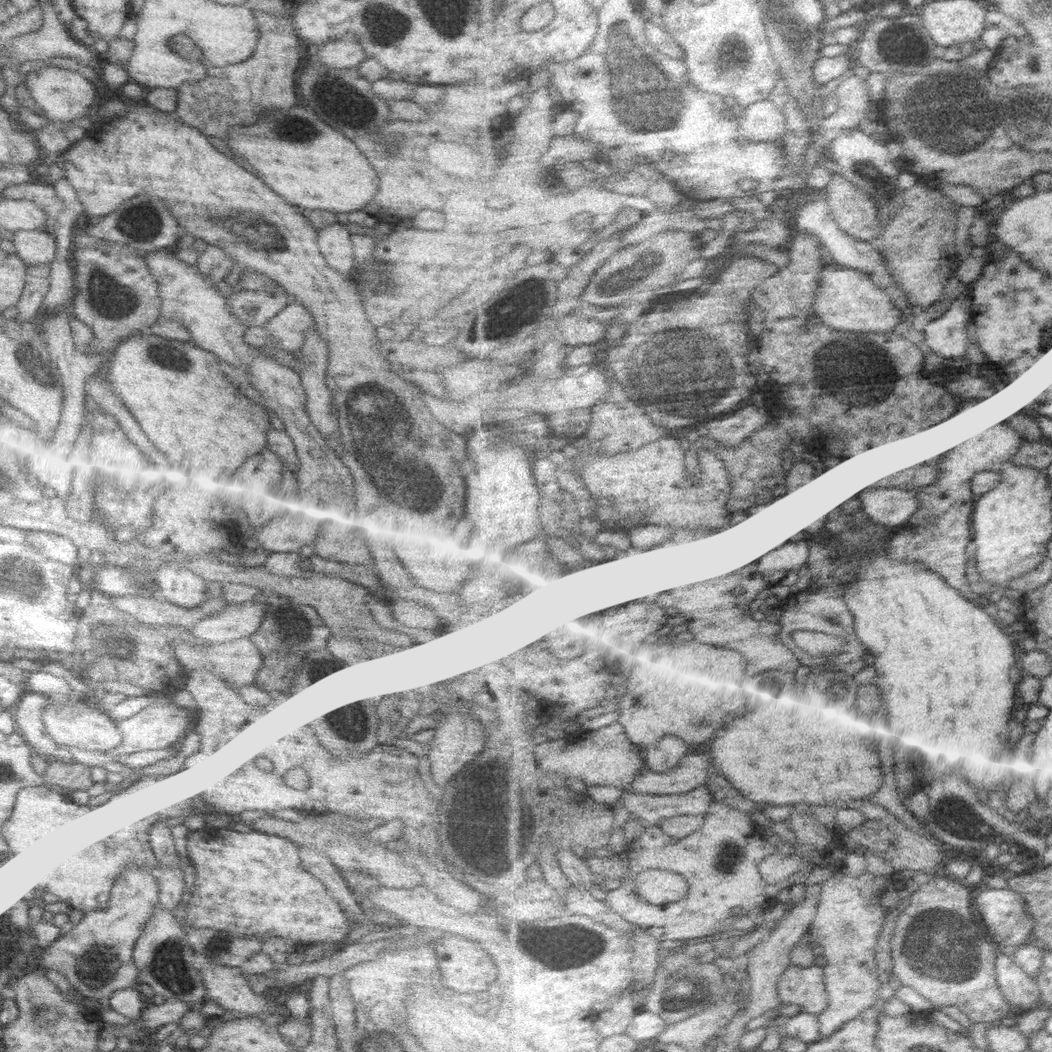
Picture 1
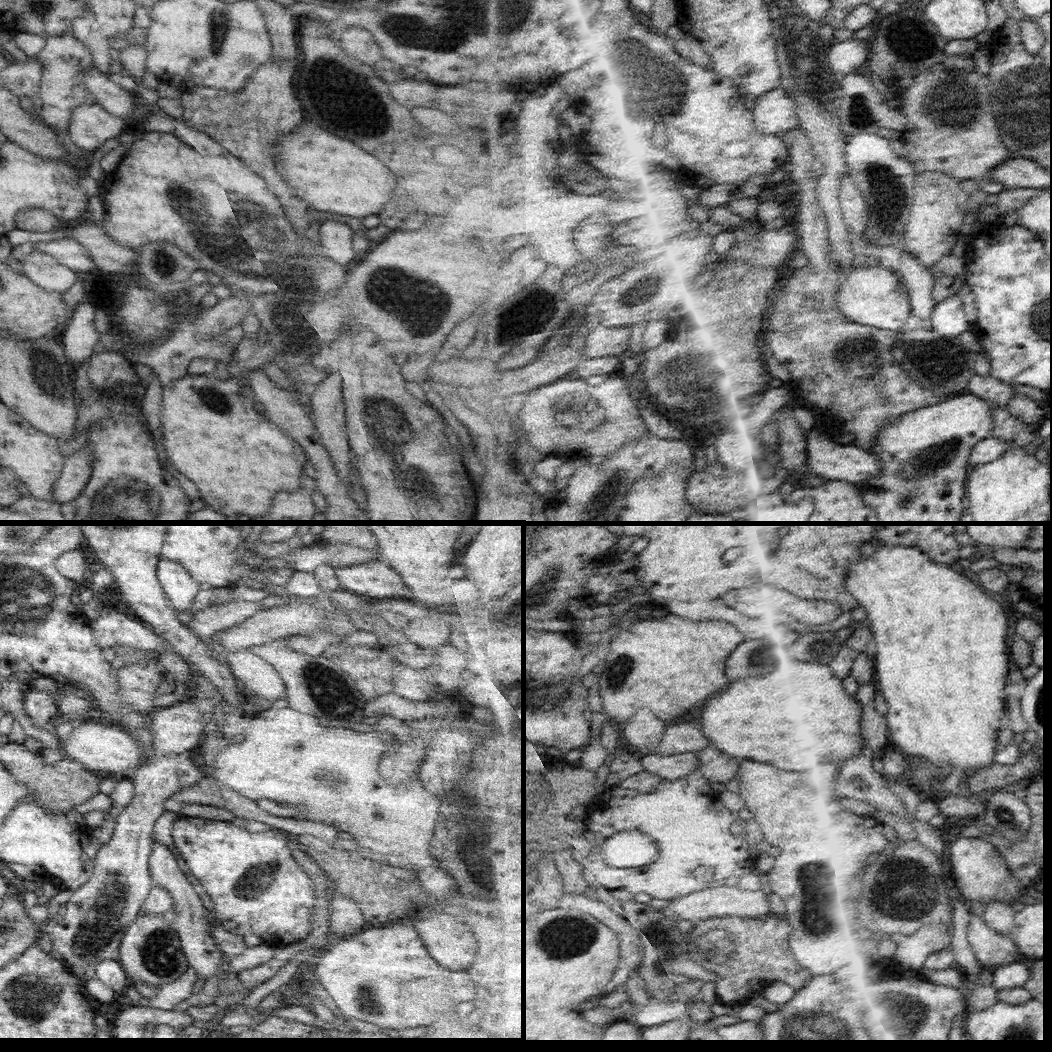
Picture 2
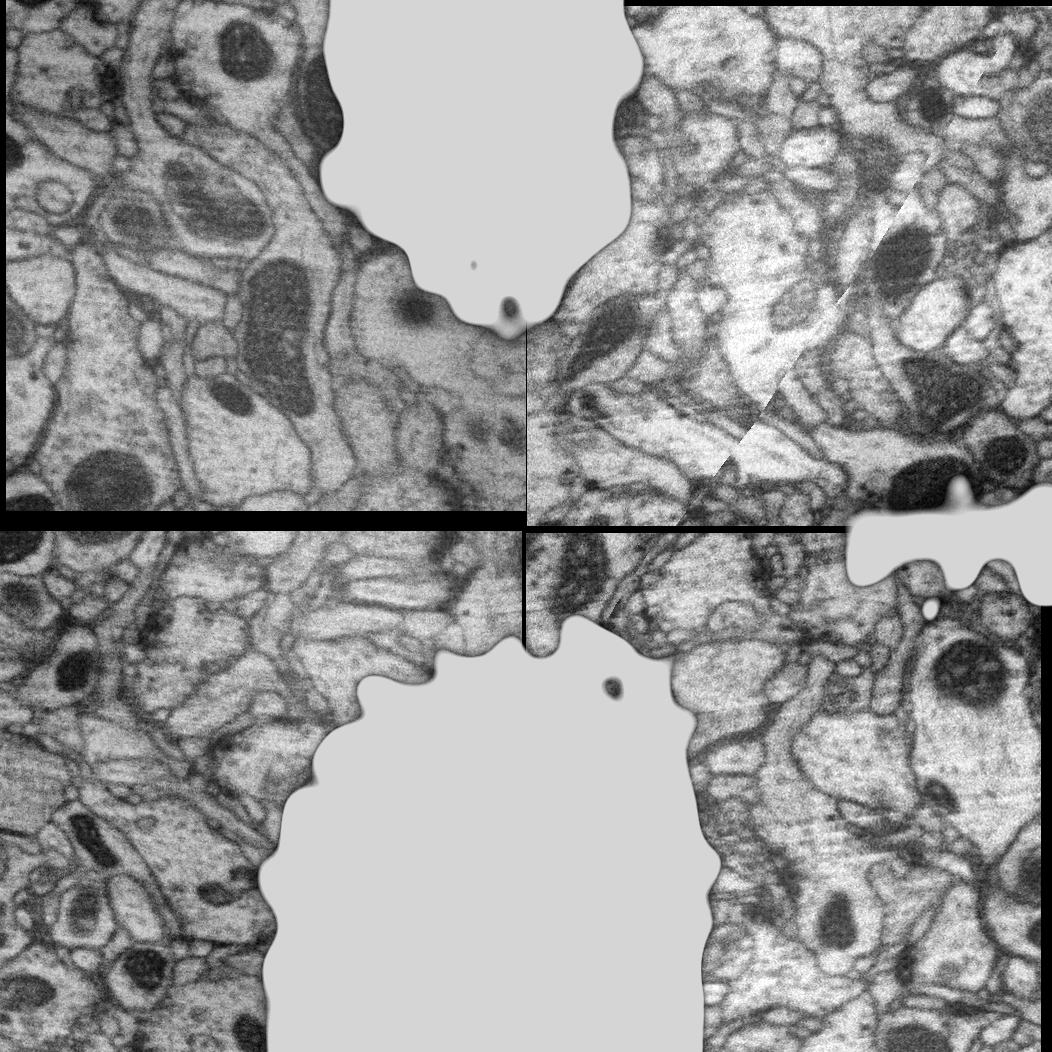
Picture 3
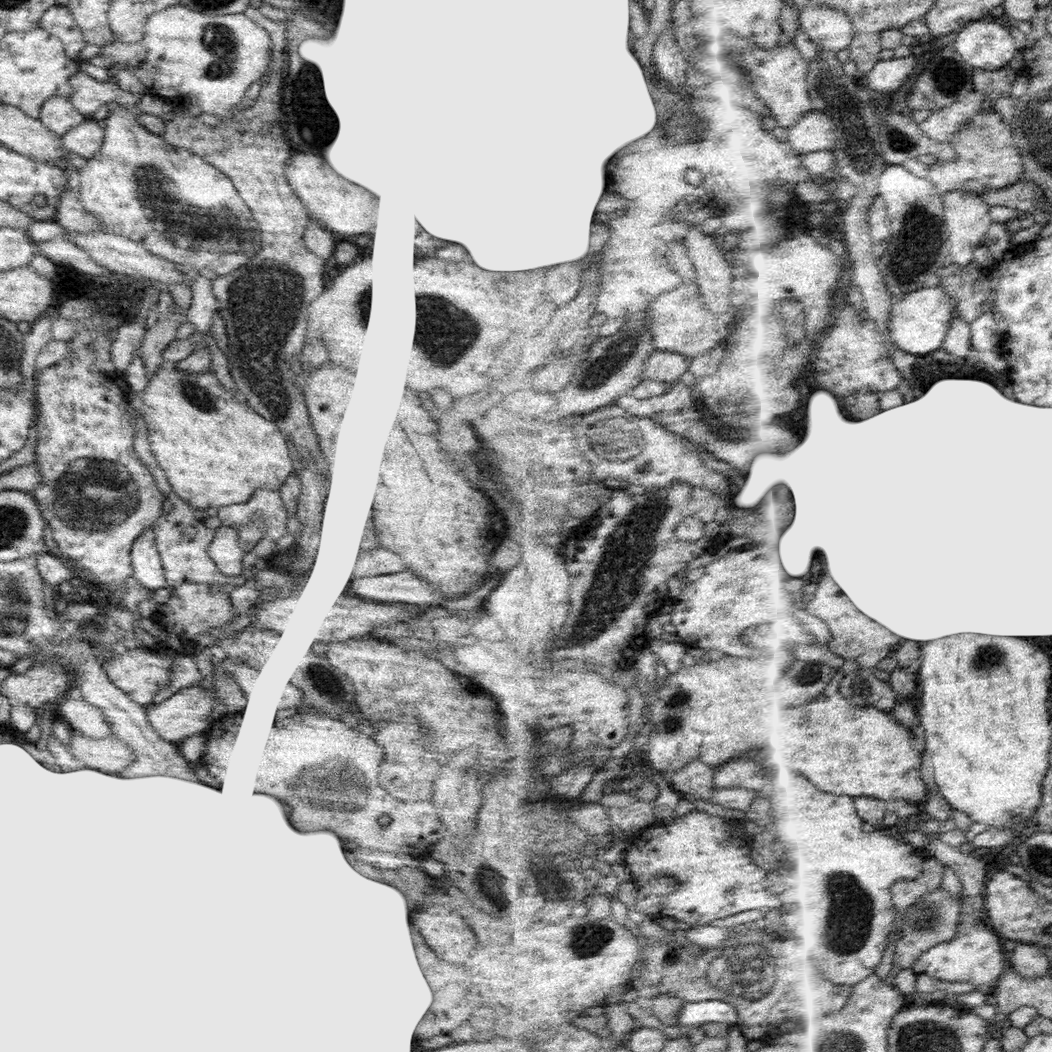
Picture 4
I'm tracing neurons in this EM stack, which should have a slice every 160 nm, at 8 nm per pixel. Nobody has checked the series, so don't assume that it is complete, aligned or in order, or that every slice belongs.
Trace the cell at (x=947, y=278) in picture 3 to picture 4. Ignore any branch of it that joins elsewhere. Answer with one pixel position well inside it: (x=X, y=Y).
(x=919, y=323)

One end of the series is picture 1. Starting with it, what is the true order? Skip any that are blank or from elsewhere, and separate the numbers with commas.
1, 2, 4, 3

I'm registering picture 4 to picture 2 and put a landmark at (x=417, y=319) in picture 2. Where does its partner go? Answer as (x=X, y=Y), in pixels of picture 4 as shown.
(x=447, y=347)

